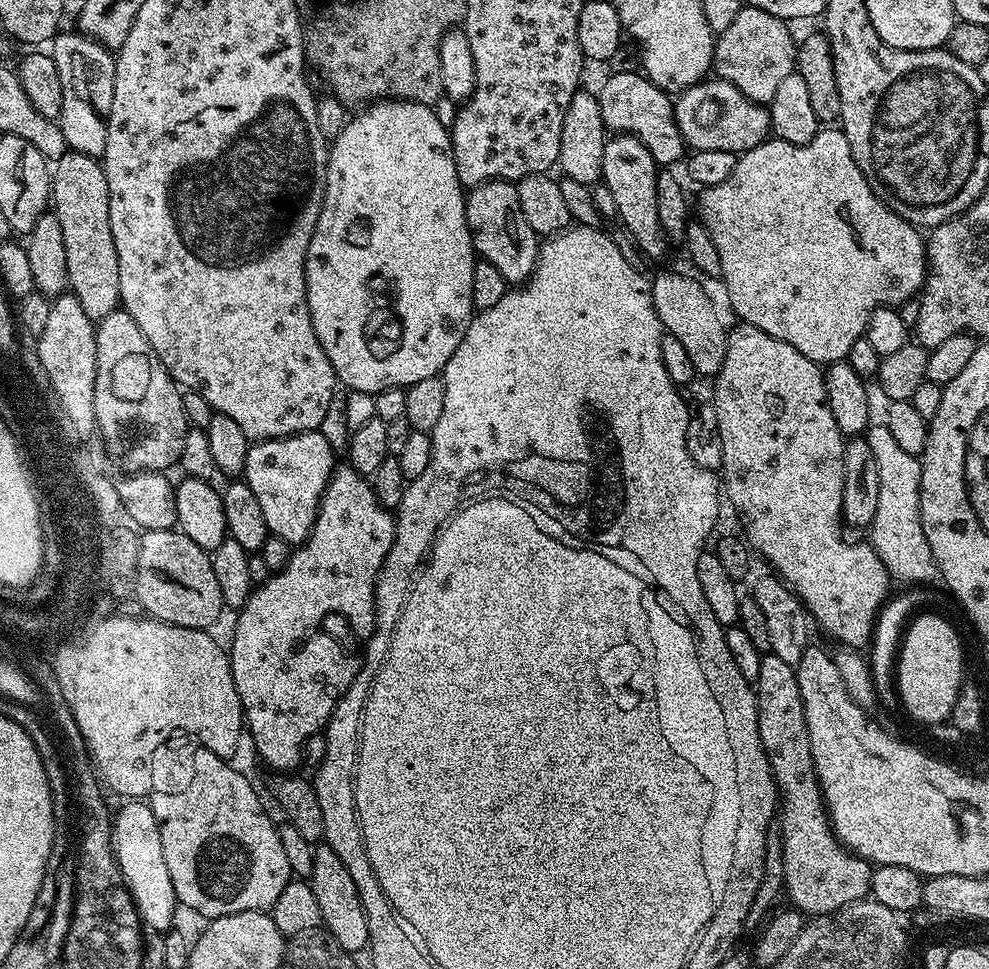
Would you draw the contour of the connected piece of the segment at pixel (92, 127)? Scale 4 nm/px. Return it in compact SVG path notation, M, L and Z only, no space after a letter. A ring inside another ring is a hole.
M79 30L61 31L51 41L50 55L54 58L54 66L58 66L58 78L62 78L62 110L58 121L62 138L66 138L73 152L103 157L110 102L114 102L115 55Z

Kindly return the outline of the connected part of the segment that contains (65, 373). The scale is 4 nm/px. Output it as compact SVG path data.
M71 294L55 297L52 300L50 319L46 322L46 330L42 330L40 339L36 341L40 346L40 354L43 356L44 364L51 372L56 383L56 390L64 400L68 412L83 418L91 418L94 414L94 378L96 377L96 330L94 321L82 310L78 298Z

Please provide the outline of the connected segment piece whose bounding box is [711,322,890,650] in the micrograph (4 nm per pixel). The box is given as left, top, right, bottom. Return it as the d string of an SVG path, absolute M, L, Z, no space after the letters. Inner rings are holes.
M736 322L733 325L728 332L725 360L719 372L714 376L716 389L712 392L713 398L711 397L717 412L718 431L722 436L722 488L726 493L727 503L732 504L740 516L743 524L742 532L751 551L761 552L772 563L771 571L776 573L799 596L800 601L808 610L809 617L818 625L819 631L821 628L822 631L829 632L837 640L837 645L857 650L863 649L863 644L865 643L865 647L873 639L877 619L885 607L884 599L888 596L890 577L882 558L878 558L871 543L855 544L854 541L844 537L846 525L840 515L842 514L842 478L844 477L842 454L846 437L838 430L834 422L834 414L830 414L830 406L826 402L824 372L821 365L806 358L806 354L798 354L798 350L794 350L790 342L782 342L782 338L774 338L766 334L766 330L758 330L758 326L750 326L743 322Z

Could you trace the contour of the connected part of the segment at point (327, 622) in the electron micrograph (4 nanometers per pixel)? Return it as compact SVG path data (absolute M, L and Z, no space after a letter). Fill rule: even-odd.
M351 466L337 467L326 486L324 496L320 500L320 509L308 537L303 544L299 545L291 553L284 568L279 571L273 571L266 583L253 587L246 603L235 613L236 629L232 632L232 648L230 647L234 686L238 690L238 698L244 707L244 722L247 735L249 737L252 735L252 740L256 743L257 754L273 768L273 773L288 774L293 770L299 769L296 767L302 764L304 744L327 725L334 706L342 698L342 694L346 694L346 690L350 686L350 682L354 682L358 670L364 667L364 647L367 646L368 640L372 637L372 631L376 625L374 586L376 585L378 574L382 570L384 555L390 550L395 533L396 517L389 509L380 505L372 489L369 477L354 471Z

